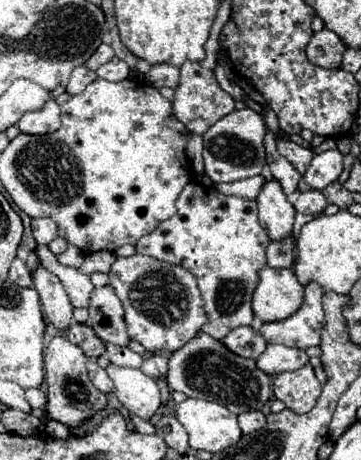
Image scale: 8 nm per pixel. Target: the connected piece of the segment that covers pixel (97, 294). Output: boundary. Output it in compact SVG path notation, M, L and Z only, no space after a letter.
M112 285L96 287L90 293L90 305L88 305L88 325L94 329L94 333L104 341L104 343L114 343L114 345L128 345L130 339L126 335L124 319L122 319L122 303L118 295L114 293Z

